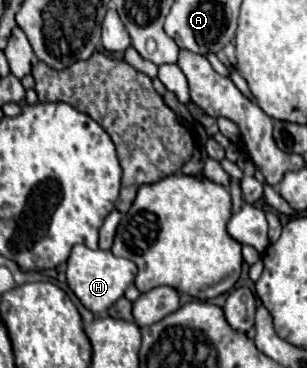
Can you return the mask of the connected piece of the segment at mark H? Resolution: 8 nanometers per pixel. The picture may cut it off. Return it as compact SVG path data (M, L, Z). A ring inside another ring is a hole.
M76 244L68 256L66 280L76 298L94 314L106 314L106 310L124 296L124 290L134 282L136 264L128 258L118 258L110 250L90 250L82 244Z

